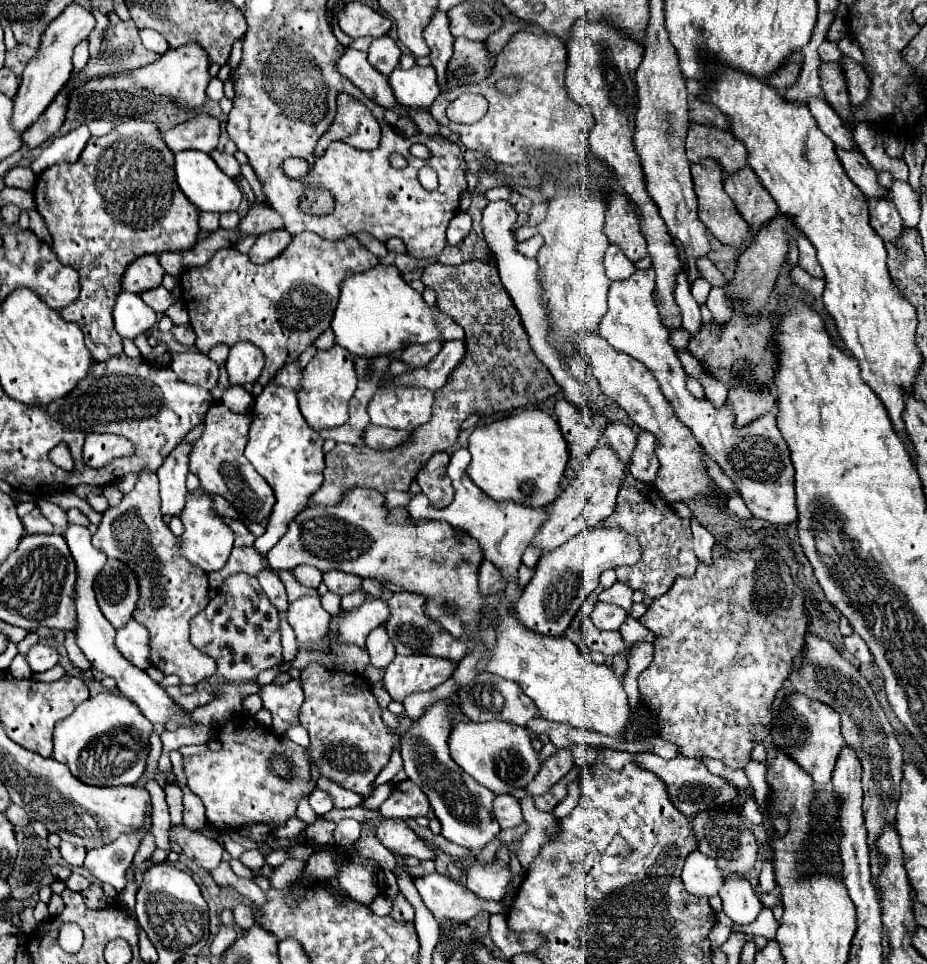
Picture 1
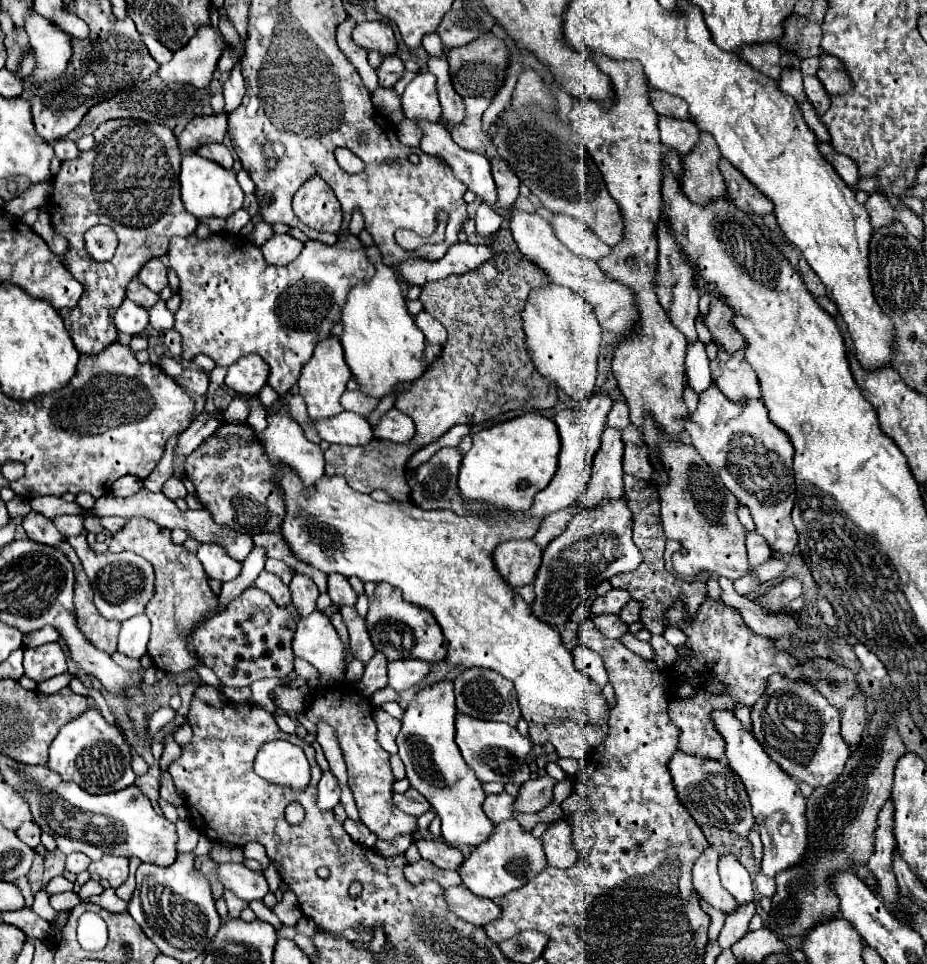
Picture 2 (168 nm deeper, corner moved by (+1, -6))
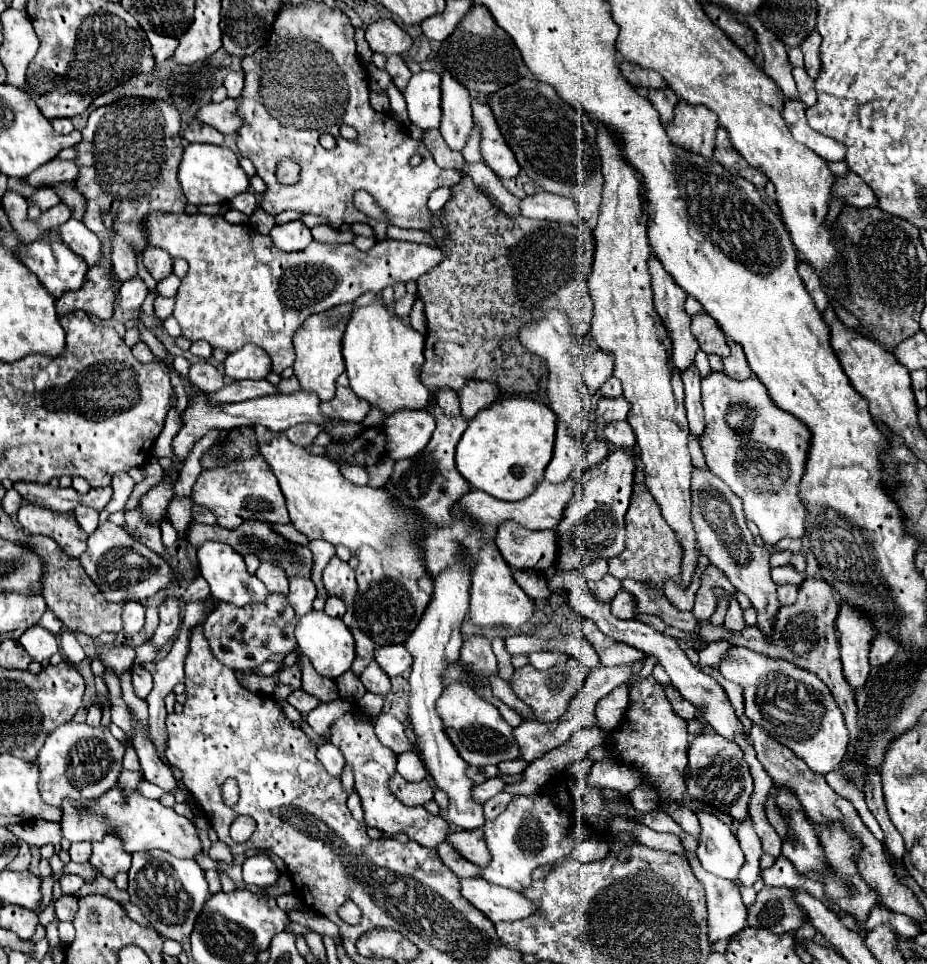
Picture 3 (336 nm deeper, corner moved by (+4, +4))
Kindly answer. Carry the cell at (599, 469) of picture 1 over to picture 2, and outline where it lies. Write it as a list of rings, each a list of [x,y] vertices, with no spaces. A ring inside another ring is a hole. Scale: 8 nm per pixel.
[[[604,426],[600,448],[594,456],[592,480],[580,498],[578,512],[622,498],[624,494],[622,452],[624,452],[624,444],[620,440],[620,432],[616,432],[616,428],[612,426]]]

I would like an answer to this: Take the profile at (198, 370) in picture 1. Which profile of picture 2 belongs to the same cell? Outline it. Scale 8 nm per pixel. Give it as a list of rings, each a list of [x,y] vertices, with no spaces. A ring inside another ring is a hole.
[[[186,368],[182,376],[178,376],[178,384],[182,388],[188,388],[188,392],[192,394],[206,394],[208,392],[208,374],[204,370]]]

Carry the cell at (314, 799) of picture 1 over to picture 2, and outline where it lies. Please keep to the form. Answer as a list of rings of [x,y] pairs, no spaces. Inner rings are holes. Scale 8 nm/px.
[[[324,770],[318,784],[318,806],[324,810],[332,810],[338,802],[340,802],[338,780],[330,770]]]

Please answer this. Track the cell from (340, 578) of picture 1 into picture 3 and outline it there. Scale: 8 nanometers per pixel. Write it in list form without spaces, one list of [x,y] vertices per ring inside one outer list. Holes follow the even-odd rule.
[[[333,558],[327,568],[323,570],[323,584],[329,596],[339,596],[347,606],[355,602],[357,596],[357,582],[355,582],[355,572],[353,568],[343,562],[341,558]]]

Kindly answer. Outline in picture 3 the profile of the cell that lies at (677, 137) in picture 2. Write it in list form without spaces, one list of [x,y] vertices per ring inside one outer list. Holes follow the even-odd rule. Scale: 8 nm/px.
[[[671,88],[667,90],[647,90],[647,98],[657,108],[661,122],[667,126],[667,122],[673,122],[673,110],[677,106],[677,96]]]

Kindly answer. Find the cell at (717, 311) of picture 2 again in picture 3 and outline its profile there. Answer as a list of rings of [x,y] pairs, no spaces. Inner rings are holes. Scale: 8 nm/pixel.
[[[699,312],[693,316],[693,324],[691,324],[693,334],[699,340],[699,346],[707,352],[707,354],[717,354],[717,356],[729,356],[729,344],[725,338],[725,332],[721,330],[721,326],[717,326],[713,322],[713,318],[709,318],[709,314]]]

